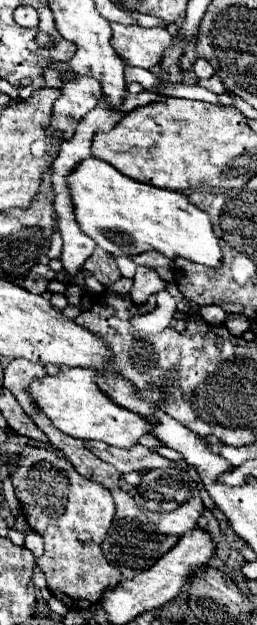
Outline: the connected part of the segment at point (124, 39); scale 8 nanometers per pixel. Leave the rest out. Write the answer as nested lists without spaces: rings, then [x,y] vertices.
[[[112,24],[112,46],[130,66],[152,68],[162,62],[164,52],[172,46],[172,36],[166,28],[142,28],[138,24]]]

